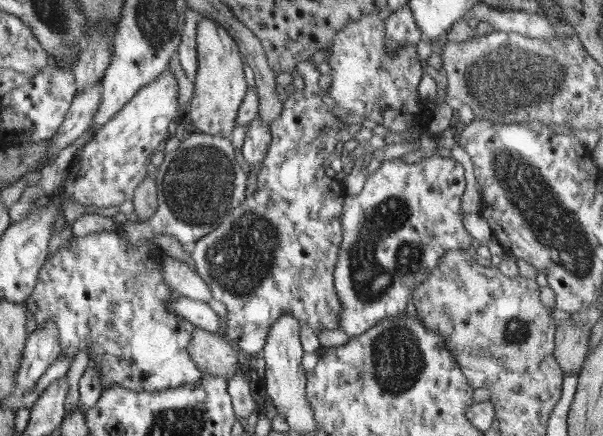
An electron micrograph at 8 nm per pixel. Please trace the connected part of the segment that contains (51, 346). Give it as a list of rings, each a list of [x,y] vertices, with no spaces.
[[[55,321],[41,323],[27,338],[23,364],[17,376],[17,389],[22,395],[33,390],[39,378],[60,357],[59,329]]]

